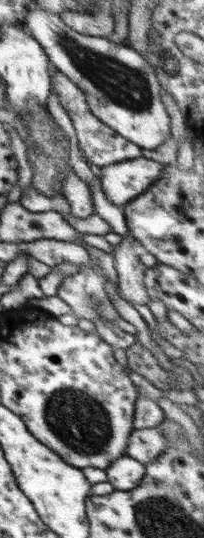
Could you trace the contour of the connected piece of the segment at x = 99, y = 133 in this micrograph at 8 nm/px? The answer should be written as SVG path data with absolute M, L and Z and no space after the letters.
M52 64L49 67L49 75L51 76L51 90L56 93L60 100L60 105L64 111L68 113L72 119L72 125L76 130L76 139L78 139L79 147L84 151L86 159L90 163L94 163L98 167L106 167L120 163L121 161L128 161L142 156L142 149L139 145L128 141L125 137L115 132L109 125L100 121L89 108L85 94L72 82L69 77L66 77L58 68Z

